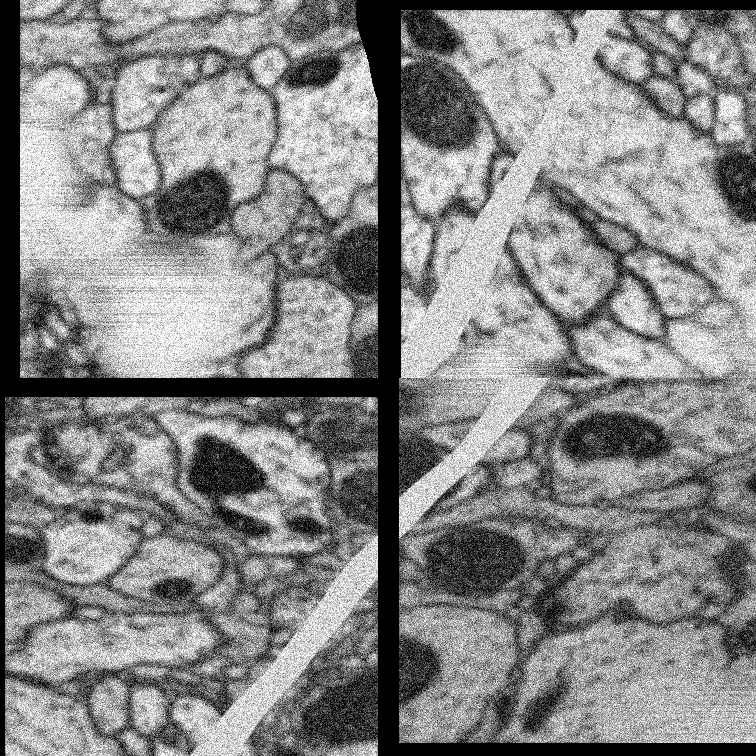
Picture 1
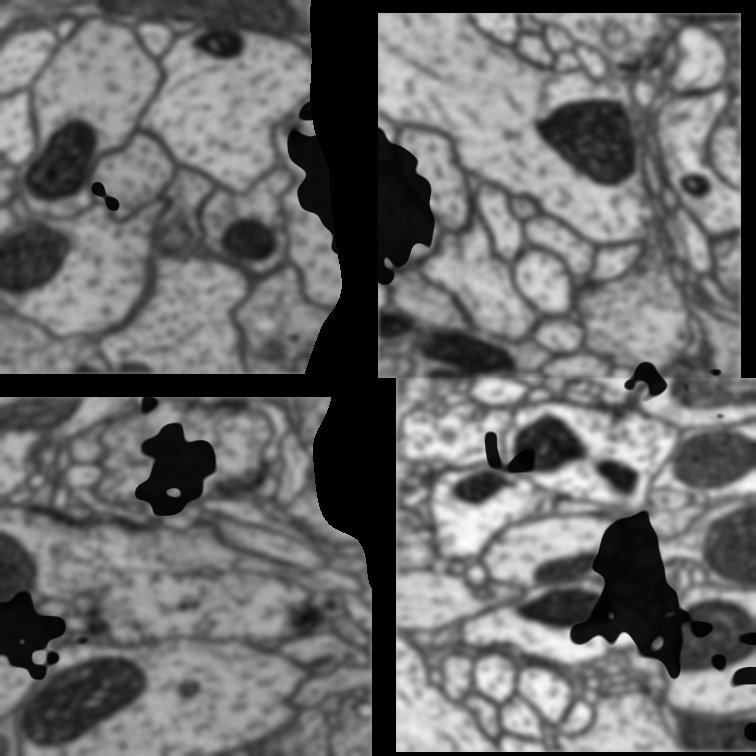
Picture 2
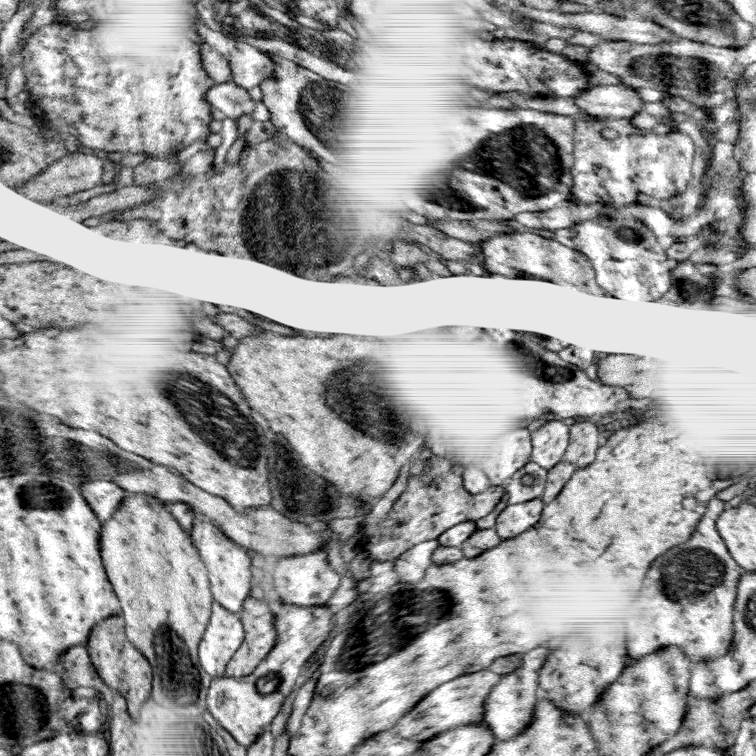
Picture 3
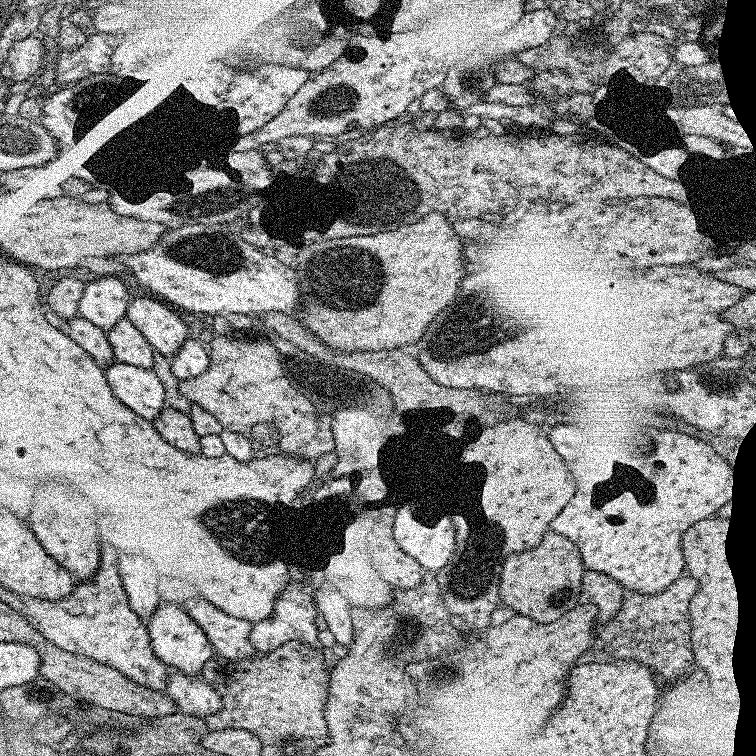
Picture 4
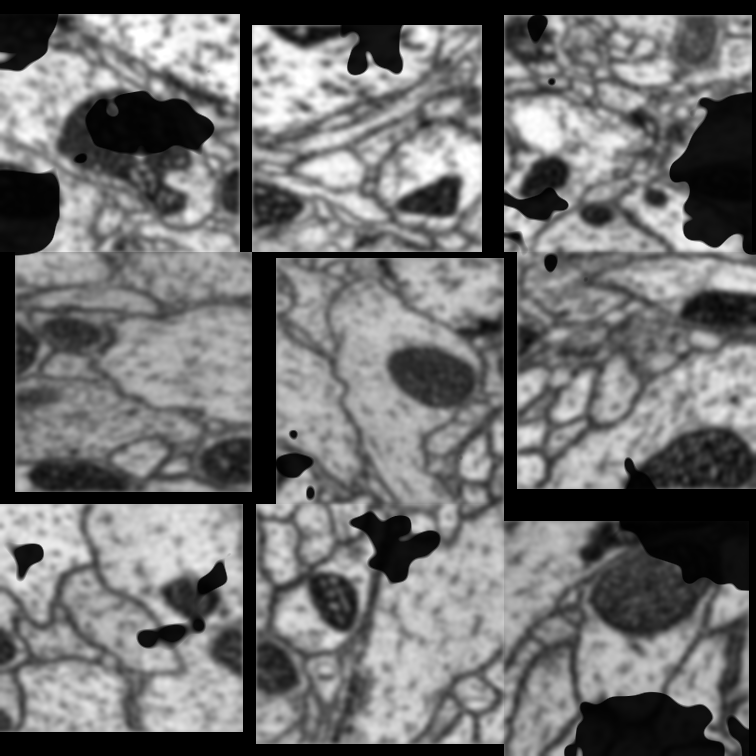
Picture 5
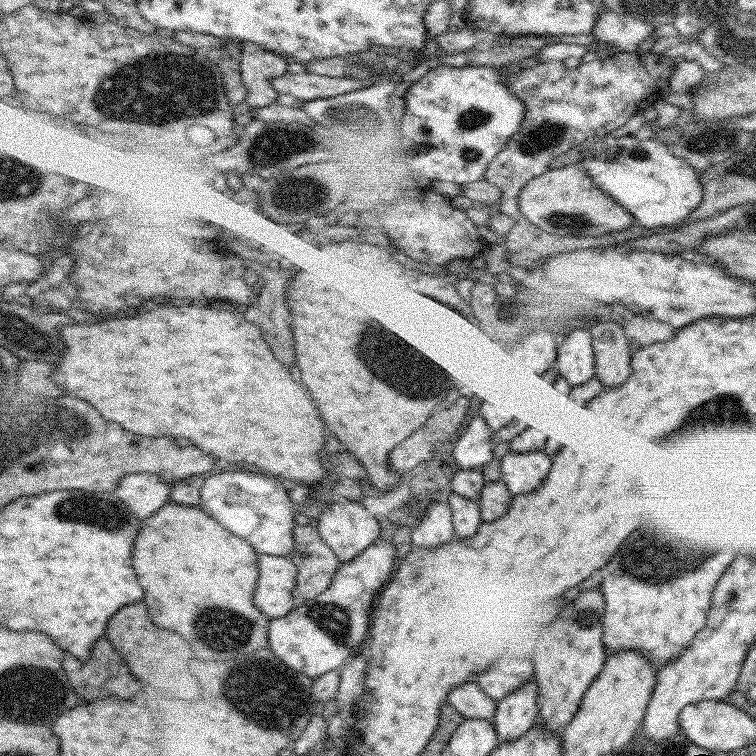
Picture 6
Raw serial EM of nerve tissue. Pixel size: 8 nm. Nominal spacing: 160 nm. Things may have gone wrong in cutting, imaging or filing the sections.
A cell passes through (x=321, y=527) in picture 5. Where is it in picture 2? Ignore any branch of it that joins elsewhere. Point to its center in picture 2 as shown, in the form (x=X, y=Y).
(x=726, y=157)

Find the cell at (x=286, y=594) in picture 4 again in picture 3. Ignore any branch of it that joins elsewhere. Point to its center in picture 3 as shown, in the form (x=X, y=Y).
(x=378, y=748)

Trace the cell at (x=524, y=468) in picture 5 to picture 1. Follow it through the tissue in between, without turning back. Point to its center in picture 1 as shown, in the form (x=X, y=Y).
(x=626, y=59)

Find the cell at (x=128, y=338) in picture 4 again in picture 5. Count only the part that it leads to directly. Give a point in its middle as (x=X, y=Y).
(x=524, y=437)

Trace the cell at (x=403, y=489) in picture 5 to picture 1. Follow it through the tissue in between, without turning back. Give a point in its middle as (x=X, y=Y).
(x=445, y=659)

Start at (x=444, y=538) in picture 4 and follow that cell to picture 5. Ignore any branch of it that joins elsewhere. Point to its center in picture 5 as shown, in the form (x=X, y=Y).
(x=280, y=562)

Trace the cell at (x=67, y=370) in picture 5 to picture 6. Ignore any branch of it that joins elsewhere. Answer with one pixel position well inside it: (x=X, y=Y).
(x=33, y=377)

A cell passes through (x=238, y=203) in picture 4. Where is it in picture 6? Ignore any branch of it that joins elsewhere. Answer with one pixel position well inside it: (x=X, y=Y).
(x=564, y=201)

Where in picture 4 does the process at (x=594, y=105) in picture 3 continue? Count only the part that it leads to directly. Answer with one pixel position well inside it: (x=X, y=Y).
(x=113, y=18)

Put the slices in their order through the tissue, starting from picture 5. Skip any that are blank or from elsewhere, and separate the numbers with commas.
5, 6, 1, 3, 2, 4

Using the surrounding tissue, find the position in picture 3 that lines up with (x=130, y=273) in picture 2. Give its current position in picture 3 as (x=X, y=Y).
(x=117, y=753)

